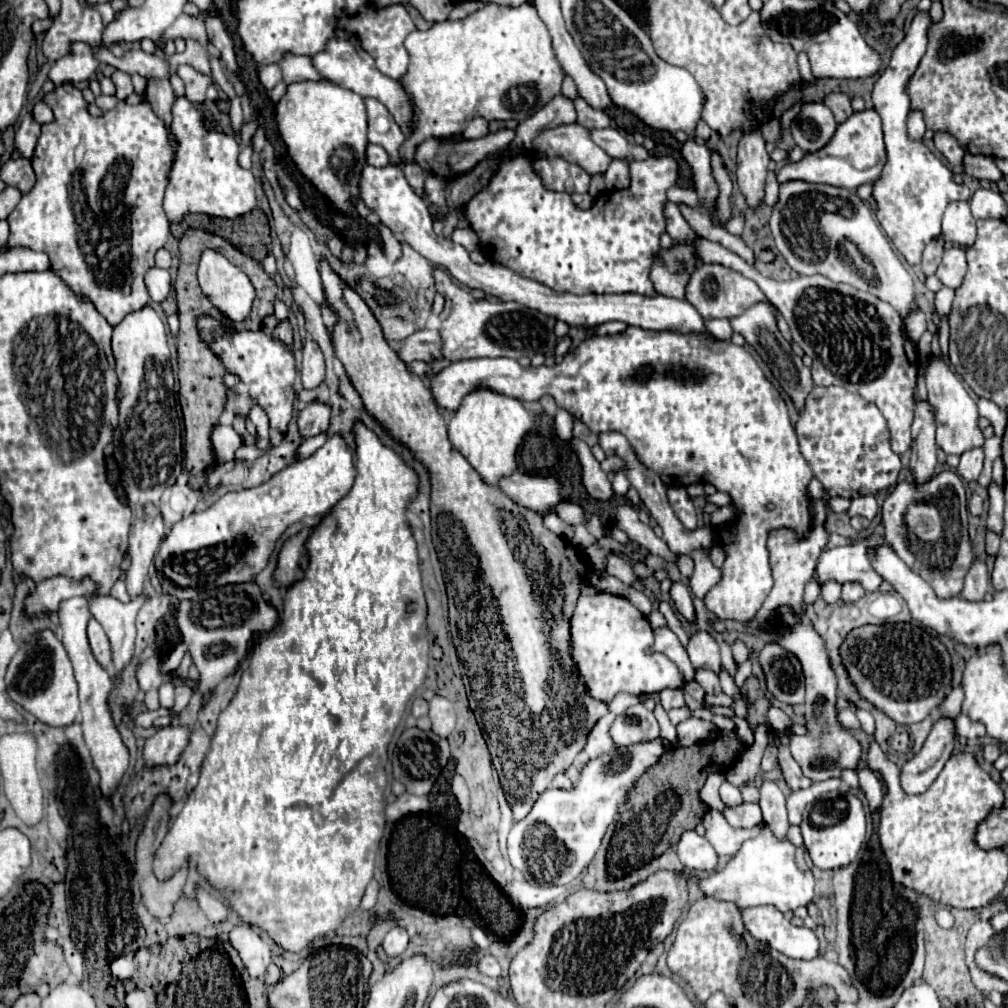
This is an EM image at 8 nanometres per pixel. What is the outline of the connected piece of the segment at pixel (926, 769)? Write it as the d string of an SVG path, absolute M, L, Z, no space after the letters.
M940 718L932 726L922 750L900 770L900 784L908 794L922 794L942 772L954 748L954 720Z

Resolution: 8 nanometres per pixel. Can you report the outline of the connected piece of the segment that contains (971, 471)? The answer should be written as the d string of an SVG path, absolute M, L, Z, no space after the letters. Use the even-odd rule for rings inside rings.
M976 448L976 450L964 452L964 454L960 456L958 472L960 472L960 476L962 476L966 482L972 482L972 480L978 480L980 472L982 472L982 464L984 464L984 450Z

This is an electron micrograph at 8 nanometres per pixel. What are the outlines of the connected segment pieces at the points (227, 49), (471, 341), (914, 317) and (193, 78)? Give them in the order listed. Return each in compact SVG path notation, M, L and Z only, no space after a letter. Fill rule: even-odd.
M200 16L204 22L206 22L206 30L208 30L208 38L210 42L220 50L222 54L222 62L226 64L226 68L236 74L236 56L234 56L234 48L232 48L232 40L222 24L222 20L218 16L210 18L210 16Z
M434 270L436 278L436 290L444 296L444 310L440 314L442 328L440 336L444 340L444 360L430 360L430 372L422 378L428 382L436 372L446 368L452 362L466 360L466 358L522 358L522 356L554 356L556 348L556 336L554 336L554 324L556 318L544 316L542 312L536 312L528 306L516 304L516 302L488 302L488 300L476 300L470 292L458 288L450 282L450 276L444 270Z
M914 308L912 312L908 312L904 324L906 324L910 338L920 340L920 336L926 332L926 314L920 308Z
M178 66L176 74L182 78L186 84L185 97L192 102L192 104L200 104L206 102L206 88L212 84L212 78L196 72L190 66ZM184 70L188 70L188 76L184 76Z

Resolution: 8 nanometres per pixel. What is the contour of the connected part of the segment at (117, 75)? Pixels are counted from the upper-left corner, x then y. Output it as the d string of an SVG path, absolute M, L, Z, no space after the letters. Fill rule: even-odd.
M114 70L112 74L112 82L116 86L116 98L118 100L124 100L126 96L134 94L134 86L130 82L130 76L126 72L120 72L120 70Z

